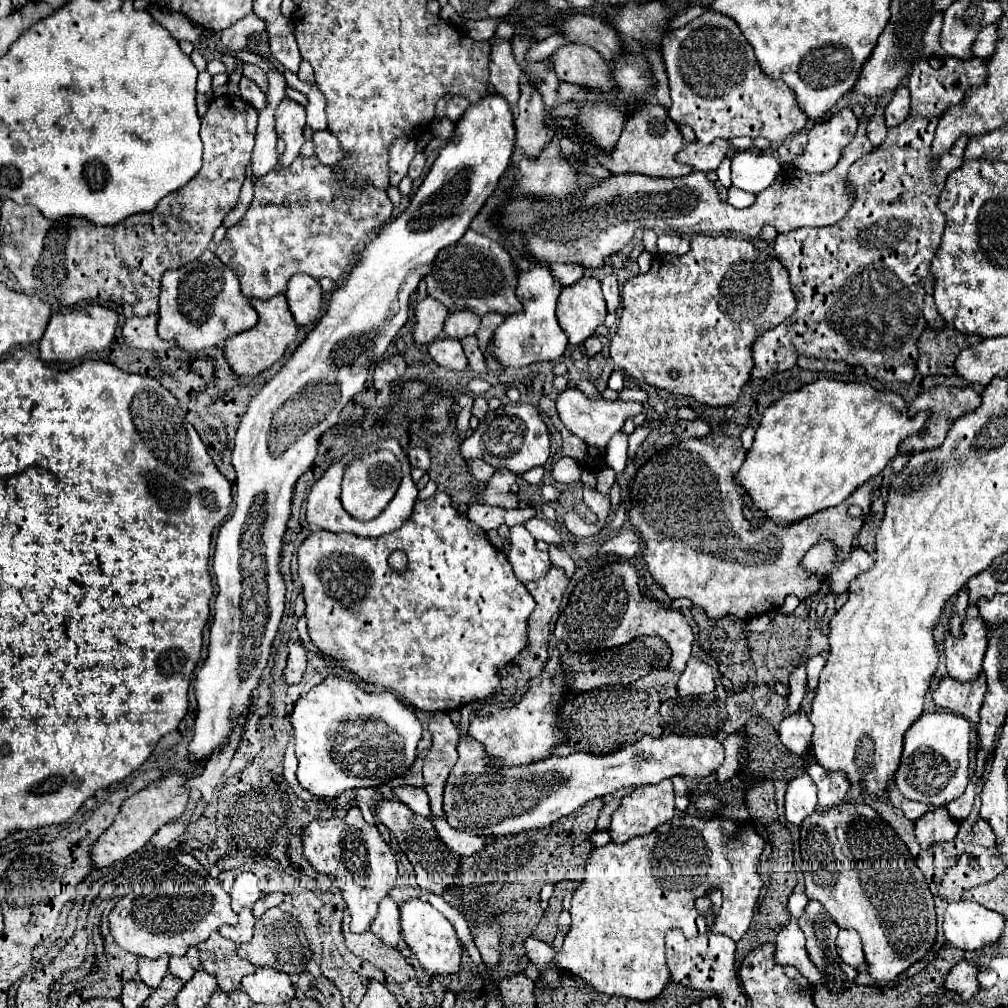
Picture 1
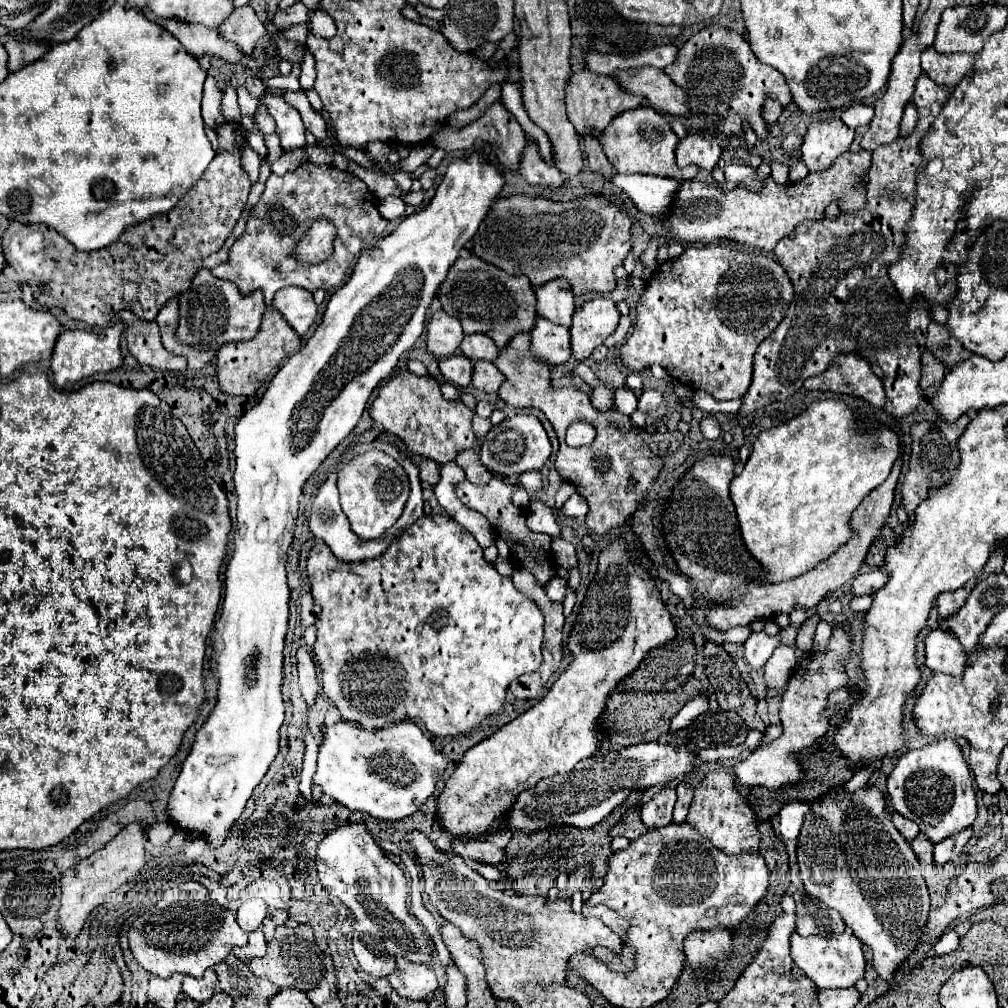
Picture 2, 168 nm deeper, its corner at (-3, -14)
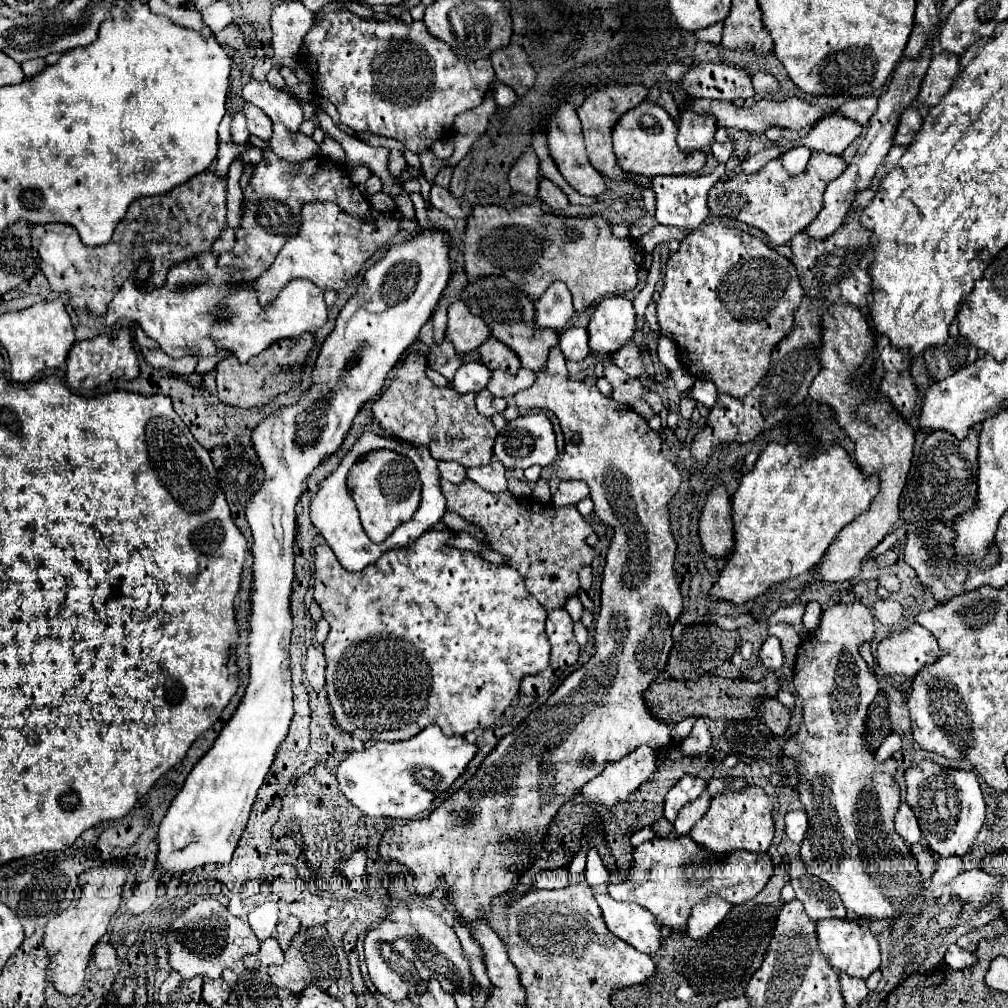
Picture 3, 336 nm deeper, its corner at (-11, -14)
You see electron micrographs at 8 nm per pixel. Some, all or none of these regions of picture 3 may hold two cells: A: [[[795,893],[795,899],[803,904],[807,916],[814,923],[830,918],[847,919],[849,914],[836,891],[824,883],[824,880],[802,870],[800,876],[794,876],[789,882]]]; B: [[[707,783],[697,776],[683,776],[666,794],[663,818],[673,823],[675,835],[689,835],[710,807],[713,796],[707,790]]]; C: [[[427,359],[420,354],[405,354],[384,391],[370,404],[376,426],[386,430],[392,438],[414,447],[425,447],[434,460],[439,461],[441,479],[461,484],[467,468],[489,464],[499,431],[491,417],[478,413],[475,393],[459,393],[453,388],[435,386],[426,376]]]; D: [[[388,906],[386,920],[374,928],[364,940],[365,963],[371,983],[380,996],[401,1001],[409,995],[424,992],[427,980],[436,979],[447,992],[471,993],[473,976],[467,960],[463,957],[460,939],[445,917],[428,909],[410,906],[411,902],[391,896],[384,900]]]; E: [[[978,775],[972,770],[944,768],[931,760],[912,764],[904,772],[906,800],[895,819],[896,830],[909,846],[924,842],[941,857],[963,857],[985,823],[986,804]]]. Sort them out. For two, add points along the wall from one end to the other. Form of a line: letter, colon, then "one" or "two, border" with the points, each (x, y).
A: one
B: two, border (706, 789), (686, 803), (677, 812), (677, 816), (672, 822)
C: two, border (439, 461), (455, 461), (466, 469)
D: one
E: two, border (905, 800), (914, 813), (923, 841)

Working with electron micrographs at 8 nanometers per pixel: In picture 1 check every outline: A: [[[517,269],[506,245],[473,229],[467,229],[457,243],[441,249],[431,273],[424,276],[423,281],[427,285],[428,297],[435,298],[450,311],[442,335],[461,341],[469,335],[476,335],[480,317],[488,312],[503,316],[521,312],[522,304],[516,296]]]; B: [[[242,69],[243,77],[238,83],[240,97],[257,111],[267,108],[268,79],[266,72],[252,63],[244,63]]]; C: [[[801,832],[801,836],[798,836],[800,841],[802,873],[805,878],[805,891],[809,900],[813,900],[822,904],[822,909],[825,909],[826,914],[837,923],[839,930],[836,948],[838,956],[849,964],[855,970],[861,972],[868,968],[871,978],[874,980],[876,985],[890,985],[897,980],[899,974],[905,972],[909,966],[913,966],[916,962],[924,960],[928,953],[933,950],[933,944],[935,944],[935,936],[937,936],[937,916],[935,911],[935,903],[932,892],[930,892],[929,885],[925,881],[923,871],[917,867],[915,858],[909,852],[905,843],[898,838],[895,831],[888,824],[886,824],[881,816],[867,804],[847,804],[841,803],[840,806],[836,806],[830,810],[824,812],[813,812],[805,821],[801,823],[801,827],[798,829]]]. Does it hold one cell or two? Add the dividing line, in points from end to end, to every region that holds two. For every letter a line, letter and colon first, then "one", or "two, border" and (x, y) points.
A: two, border (450, 312), (467, 310), (472, 311), (479, 317)
B: two, border (243, 76), (245, 75), (250, 78), (265, 93)
C: two, border (840, 929), (852, 929), (858, 935), (866, 966)

